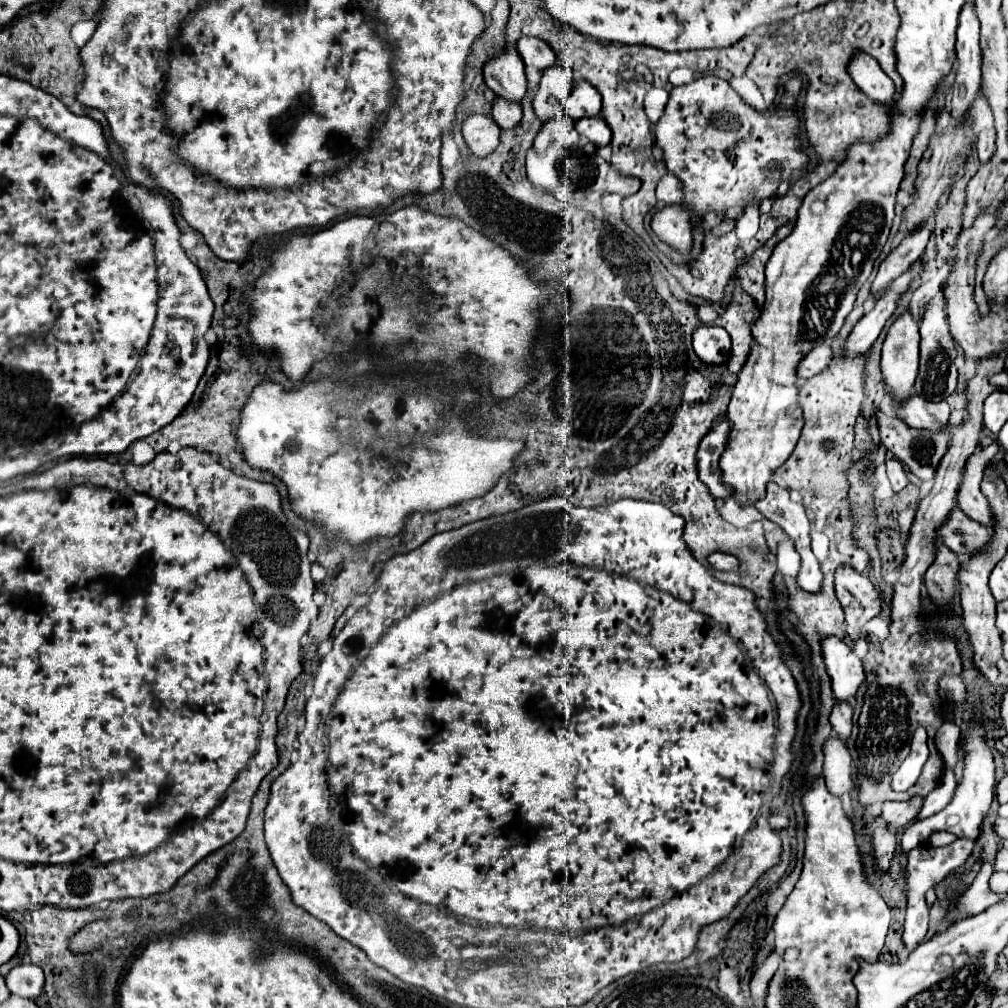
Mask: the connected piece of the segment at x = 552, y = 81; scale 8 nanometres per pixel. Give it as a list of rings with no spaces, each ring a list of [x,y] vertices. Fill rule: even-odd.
[[[554,64],[552,68],[542,72],[542,80],[538,84],[536,96],[532,100],[534,104],[534,112],[536,116],[546,122],[548,118],[554,116],[554,104],[564,104],[566,98],[570,96],[574,86],[572,80],[572,72],[568,68],[564,68],[562,64]]]

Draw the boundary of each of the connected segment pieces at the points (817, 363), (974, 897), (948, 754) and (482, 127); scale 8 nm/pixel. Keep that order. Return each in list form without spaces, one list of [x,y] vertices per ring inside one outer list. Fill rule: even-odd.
[[[826,344],[816,346],[816,348],[804,358],[804,362],[800,362],[800,366],[798,366],[798,378],[808,380],[808,378],[820,374],[822,370],[828,368],[828,364],[830,364],[832,360],[834,360],[834,354],[832,354],[830,346],[826,346]]]
[[[986,860],[980,866],[974,882],[968,886],[968,890],[960,898],[960,908],[964,912],[970,910],[974,914],[974,912],[978,912],[976,906],[984,906],[984,910],[988,910],[988,906],[992,906],[992,902],[1000,902],[1000,898],[1004,898],[1004,896],[1000,896],[998,892],[994,892],[990,888],[990,876],[992,876],[992,872],[994,872],[992,860]]]
[[[944,722],[942,728],[938,730],[936,734],[936,746],[938,746],[938,752],[942,754],[944,758],[944,764],[946,768],[954,768],[958,764],[958,758],[960,758],[960,746],[958,746],[958,726],[954,724],[948,724]]]
[[[468,114],[462,122],[462,134],[472,154],[488,156],[498,146],[500,128],[490,114]]]

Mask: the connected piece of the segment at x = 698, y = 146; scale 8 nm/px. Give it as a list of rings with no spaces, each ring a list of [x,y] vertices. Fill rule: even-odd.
[[[716,76],[698,78],[670,92],[664,116],[656,124],[656,146],[664,150],[666,168],[682,180],[686,202],[682,206],[666,206],[654,214],[652,230],[658,234],[662,242],[674,246],[680,252],[688,252],[692,246],[692,214],[702,218],[710,210],[726,214],[728,208],[736,204],[742,208],[750,204],[760,204],[764,198],[772,198],[776,194],[774,186],[778,186],[772,184],[770,178],[766,178],[766,172],[778,172],[782,176],[790,170],[800,170],[804,164],[805,169],[807,168],[808,158],[800,150],[800,128],[796,112],[796,98],[800,86],[800,78],[792,78],[786,84],[786,94],[782,96],[774,112],[756,112],[744,100],[740,100],[740,96],[732,90],[732,86],[726,80]]]

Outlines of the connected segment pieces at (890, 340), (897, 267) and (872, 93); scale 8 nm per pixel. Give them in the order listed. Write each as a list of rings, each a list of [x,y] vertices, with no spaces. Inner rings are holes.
[[[902,312],[882,344],[882,374],[896,398],[906,398],[912,392],[918,374],[918,320],[912,312]]]
[[[928,220],[924,222],[924,226],[916,226],[916,232],[908,234],[908,238],[902,238],[902,242],[896,248],[892,248],[892,252],[882,260],[872,284],[872,292],[884,290],[888,282],[904,274],[904,270],[908,270],[908,266],[912,266],[912,262],[922,256],[930,234],[932,234],[932,228]]]
[[[856,52],[848,62],[848,74],[856,80],[856,86],[880,104],[890,104],[894,96],[894,82],[880,70],[876,58],[864,52]]]

